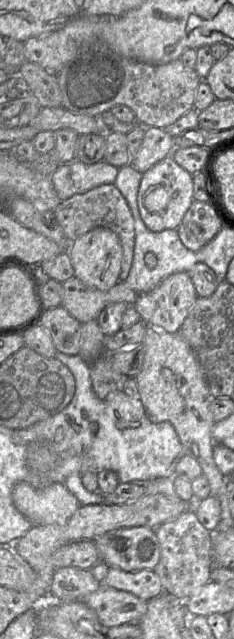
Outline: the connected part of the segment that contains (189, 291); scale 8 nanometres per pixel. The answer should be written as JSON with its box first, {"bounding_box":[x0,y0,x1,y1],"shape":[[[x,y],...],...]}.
{"bounding_box":[133,272,196,334],"shape":[[[177,272],[151,291],[139,293],[133,306],[147,325],[173,334],[178,332],[196,300],[189,272]]]}

